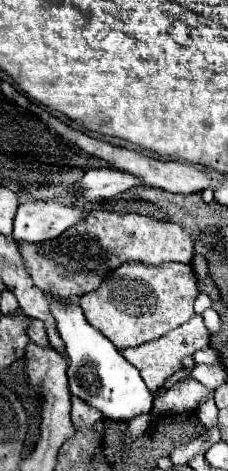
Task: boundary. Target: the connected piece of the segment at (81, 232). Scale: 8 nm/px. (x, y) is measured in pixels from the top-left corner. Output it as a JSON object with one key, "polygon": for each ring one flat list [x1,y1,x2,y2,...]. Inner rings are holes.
{"polygon":[[90,211,82,223,70,227,58,239,18,243,18,247,36,287,60,297,80,297,96,291,106,275,130,261,160,267,170,261,190,263,194,257,194,241,182,225,136,213,120,215,114,211]]}

